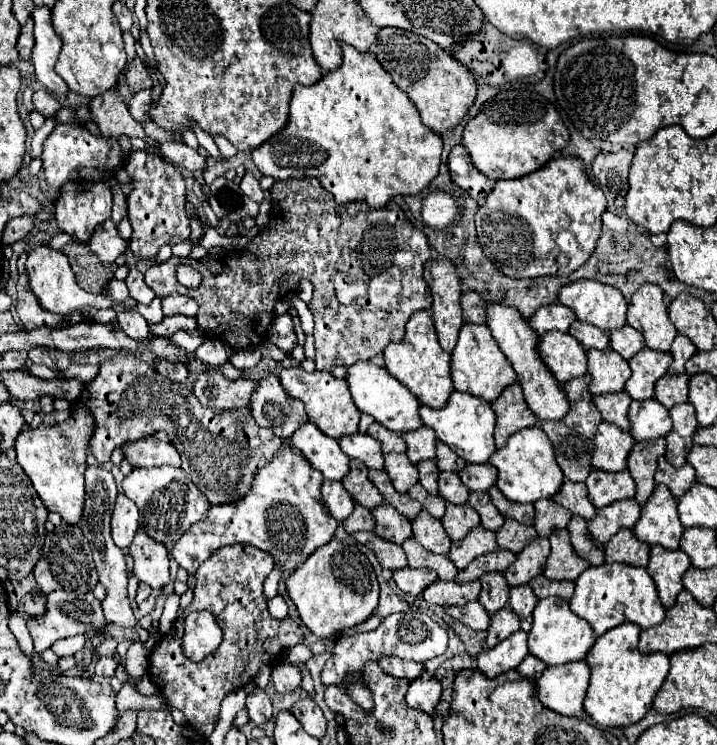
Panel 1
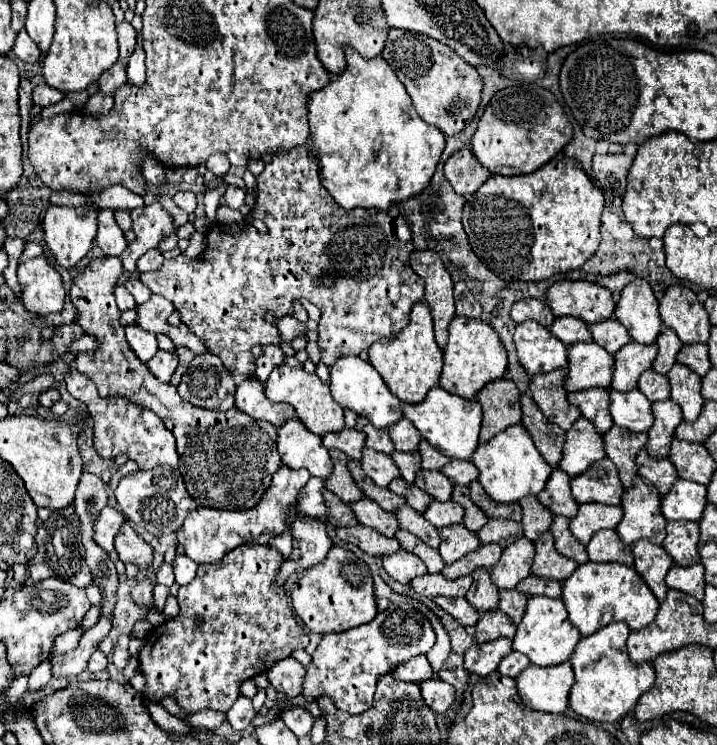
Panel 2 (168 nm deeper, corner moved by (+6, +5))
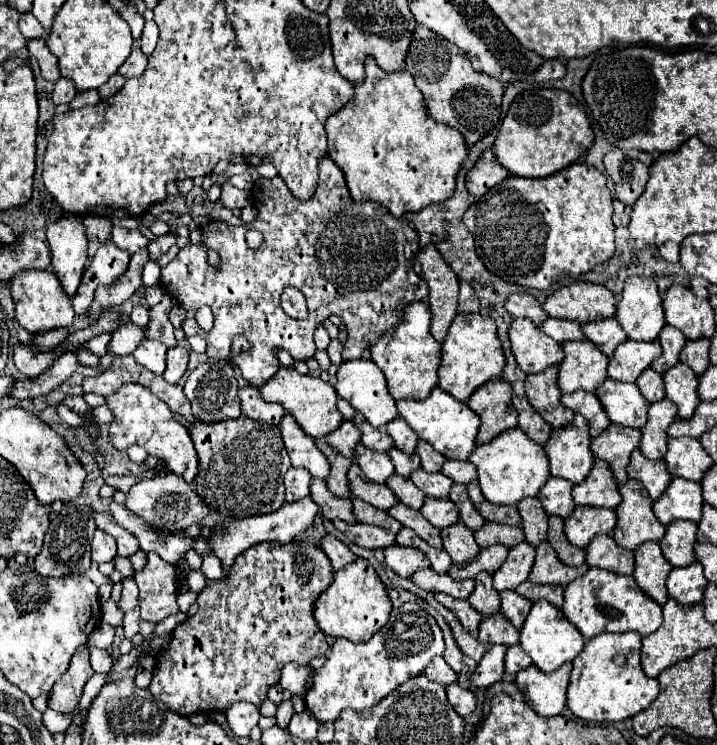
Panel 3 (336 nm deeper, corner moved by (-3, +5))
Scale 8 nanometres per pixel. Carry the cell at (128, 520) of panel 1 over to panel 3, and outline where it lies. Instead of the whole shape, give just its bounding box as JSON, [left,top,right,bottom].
[91,530,117,564]

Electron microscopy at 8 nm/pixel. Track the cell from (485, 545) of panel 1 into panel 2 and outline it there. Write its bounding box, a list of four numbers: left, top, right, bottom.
[440,524,480,564]

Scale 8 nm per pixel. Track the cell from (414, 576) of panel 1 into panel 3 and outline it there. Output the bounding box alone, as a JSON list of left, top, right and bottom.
[383,544,429,578]

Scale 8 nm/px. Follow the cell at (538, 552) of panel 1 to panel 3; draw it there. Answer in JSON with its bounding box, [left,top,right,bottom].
[493,542,535,592]

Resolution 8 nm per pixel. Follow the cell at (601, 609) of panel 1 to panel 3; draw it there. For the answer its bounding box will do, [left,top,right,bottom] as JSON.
[561,568,663,640]

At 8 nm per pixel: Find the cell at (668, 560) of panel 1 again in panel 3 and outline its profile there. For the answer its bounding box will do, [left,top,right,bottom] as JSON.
[633,542,673,606]

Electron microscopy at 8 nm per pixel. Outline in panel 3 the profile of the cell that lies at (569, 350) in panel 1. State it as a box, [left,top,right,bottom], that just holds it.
[509,318,563,374]

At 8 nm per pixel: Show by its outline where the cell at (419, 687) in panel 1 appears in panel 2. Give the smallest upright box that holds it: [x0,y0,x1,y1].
[420,680,454,714]

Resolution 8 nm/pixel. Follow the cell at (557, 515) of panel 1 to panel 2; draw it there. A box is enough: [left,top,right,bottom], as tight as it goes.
[520,496,554,542]

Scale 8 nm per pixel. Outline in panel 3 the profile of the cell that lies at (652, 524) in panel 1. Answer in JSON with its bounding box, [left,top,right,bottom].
[613,480,665,550]

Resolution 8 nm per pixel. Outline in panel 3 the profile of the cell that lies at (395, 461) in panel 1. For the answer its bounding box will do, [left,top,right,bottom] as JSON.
[355,444,395,484]

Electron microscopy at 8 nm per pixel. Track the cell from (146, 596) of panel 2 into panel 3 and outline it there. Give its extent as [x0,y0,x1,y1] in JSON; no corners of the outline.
[133,552,179,624]

